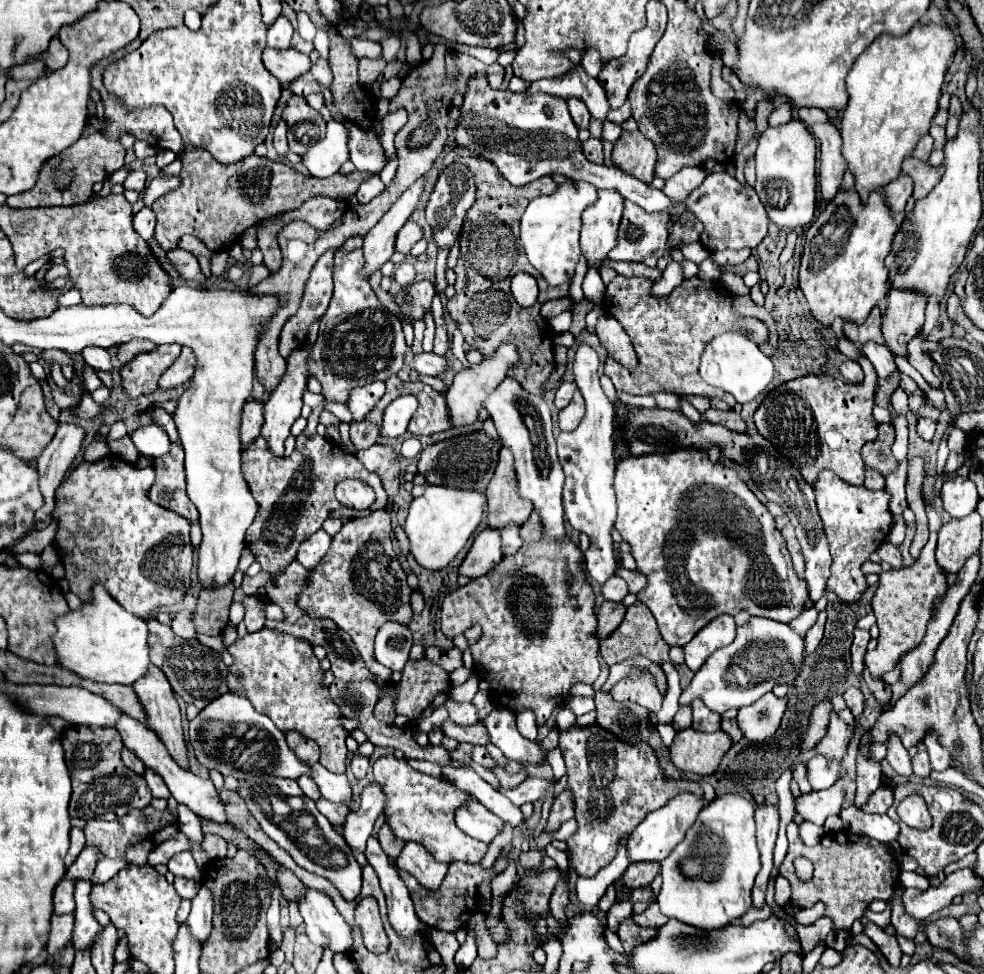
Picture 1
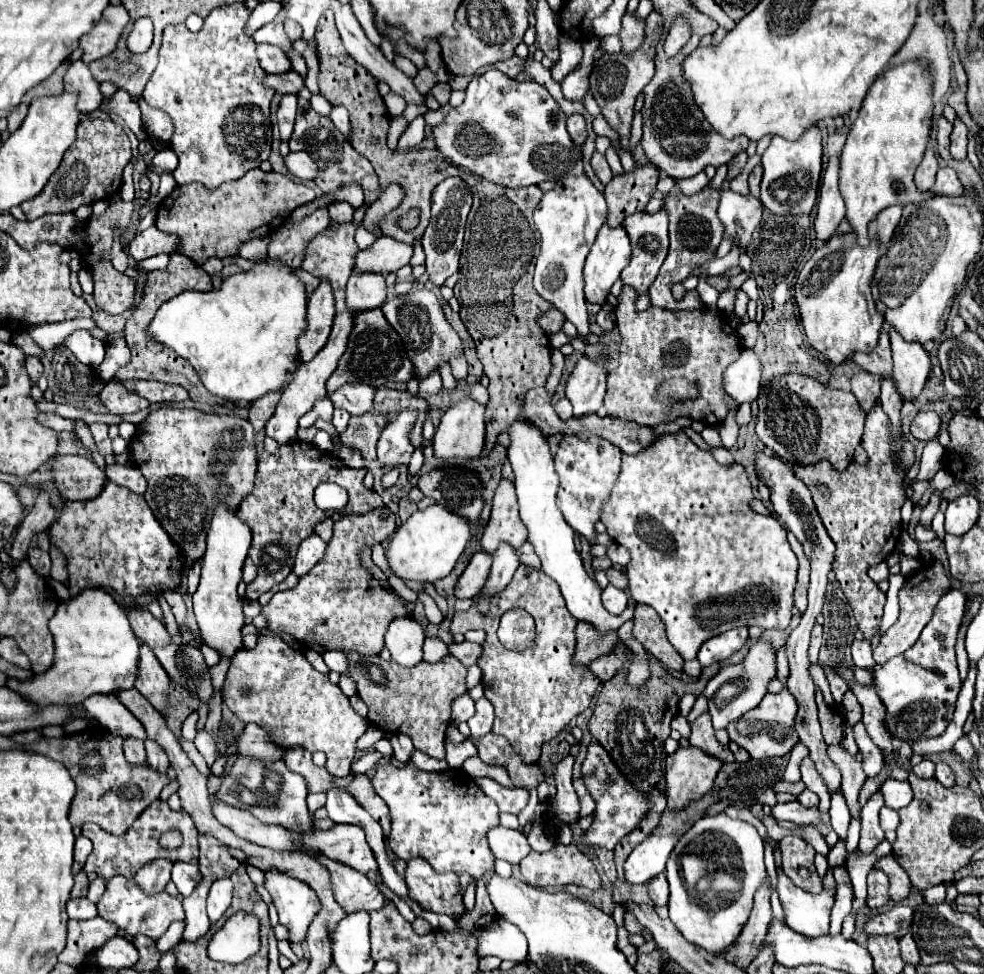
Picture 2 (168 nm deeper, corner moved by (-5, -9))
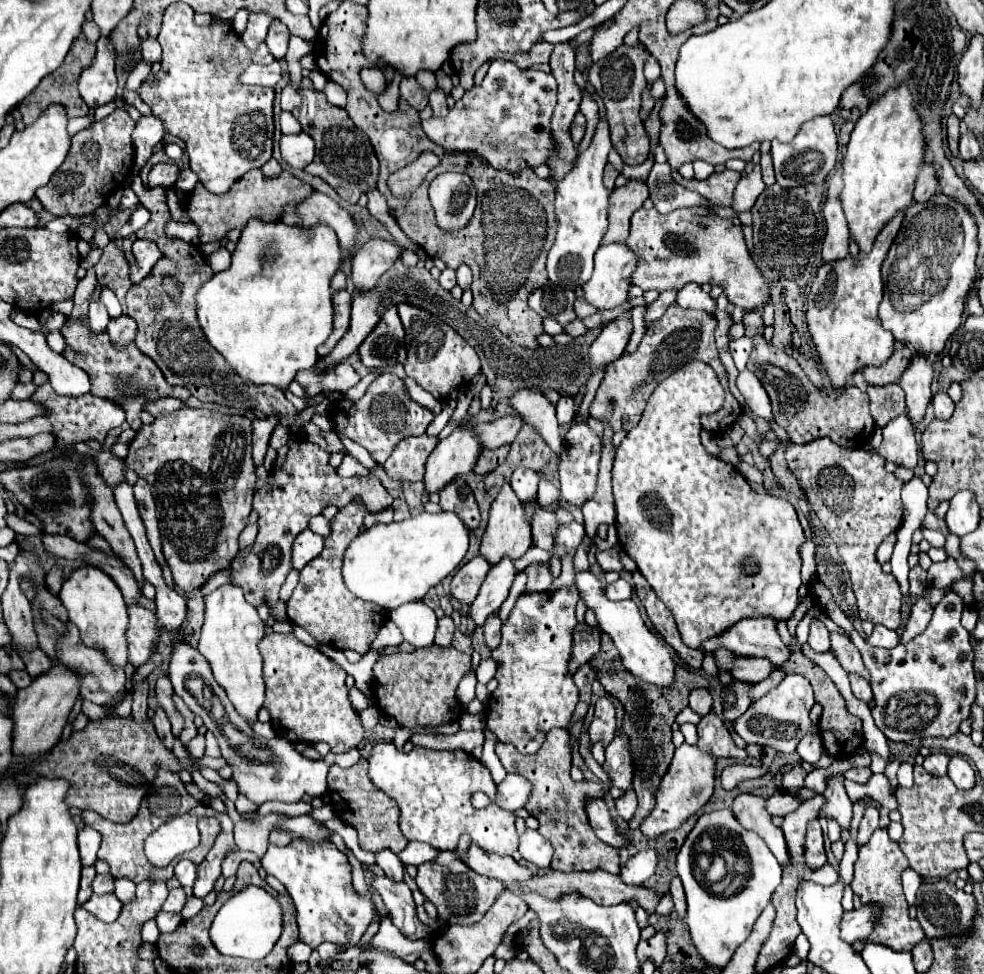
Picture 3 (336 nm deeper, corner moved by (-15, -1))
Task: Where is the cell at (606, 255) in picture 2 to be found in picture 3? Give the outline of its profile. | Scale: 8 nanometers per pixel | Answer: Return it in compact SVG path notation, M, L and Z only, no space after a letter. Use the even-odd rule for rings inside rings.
M605 244L597 250L595 254L595 270L589 282L583 284L585 300L593 304L597 310L607 310L615 308L627 302L629 294L629 284L631 284L631 274L637 268L637 256L627 244Z

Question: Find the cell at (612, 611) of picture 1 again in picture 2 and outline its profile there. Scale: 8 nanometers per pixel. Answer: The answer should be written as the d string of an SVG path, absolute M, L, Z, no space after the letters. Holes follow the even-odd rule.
M579 622L575 634L577 634L577 648L573 654L573 662L577 662L577 666L587 666L593 660L609 654L619 642L615 632L605 636L597 634L593 626L589 626L587 622Z

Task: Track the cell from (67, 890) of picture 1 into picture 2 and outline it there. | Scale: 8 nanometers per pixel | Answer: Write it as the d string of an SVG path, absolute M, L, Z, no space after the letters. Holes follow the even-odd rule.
M71 898L67 902L67 914L69 914L69 918L77 918L77 920L95 918L97 906L93 902L89 902L87 898Z

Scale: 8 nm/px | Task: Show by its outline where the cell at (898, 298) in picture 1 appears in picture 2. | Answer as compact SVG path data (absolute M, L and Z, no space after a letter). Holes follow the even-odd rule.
M895 330L889 332L893 348L893 380L897 382L897 392L903 400L915 400L929 374L929 356L921 344L911 344L903 340Z

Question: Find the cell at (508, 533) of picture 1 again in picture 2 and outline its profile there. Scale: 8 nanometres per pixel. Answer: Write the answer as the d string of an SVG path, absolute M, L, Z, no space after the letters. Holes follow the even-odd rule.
M501 544L497 548L497 552L493 554L493 566L491 566L489 578L487 578L485 586L481 588L481 592L477 594L479 596L477 610L481 614L489 612L491 598L505 590L505 586L511 582L511 578L513 578L513 574L515 574L517 568L519 568L519 556L517 556L517 552L509 544Z

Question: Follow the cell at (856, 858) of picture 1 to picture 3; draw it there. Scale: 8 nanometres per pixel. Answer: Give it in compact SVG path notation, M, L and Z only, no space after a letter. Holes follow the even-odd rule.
M817 820L809 822L807 826L807 840L805 840L803 856L805 856L805 866L809 870L817 870L827 862L825 848L823 848L823 834L821 834L821 826Z

